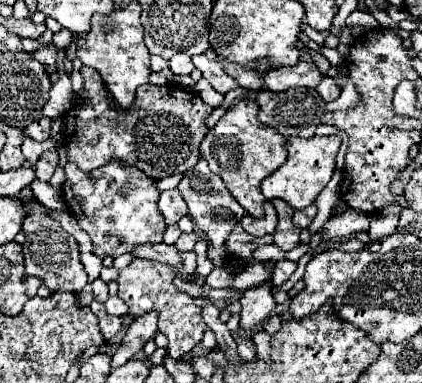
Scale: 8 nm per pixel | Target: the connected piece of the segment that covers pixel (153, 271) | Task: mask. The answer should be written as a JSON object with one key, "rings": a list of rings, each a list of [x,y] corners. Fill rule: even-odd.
{"rings":[[[135,257],[125,269],[119,271],[119,279],[117,279],[119,293],[117,293],[117,297],[127,303],[131,317],[145,315],[147,311],[157,311],[159,313],[159,331],[169,339],[167,353],[173,359],[181,359],[195,345],[201,343],[203,331],[207,329],[207,325],[203,323],[201,307],[197,307],[193,303],[193,297],[189,297],[187,293],[179,291],[173,285],[175,275],[177,273],[169,265],[163,265],[163,263],[151,261],[151,259],[137,259]]]}

